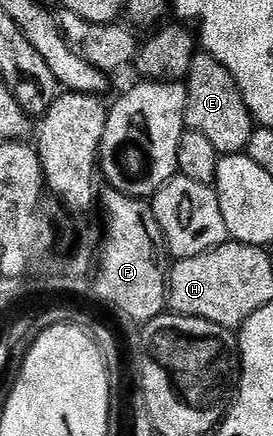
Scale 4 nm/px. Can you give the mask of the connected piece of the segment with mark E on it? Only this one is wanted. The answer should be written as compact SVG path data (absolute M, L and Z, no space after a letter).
M195 52L190 64L190 74L184 78L184 84L186 87L186 129L200 131L200 135L206 136L220 155L238 155L246 150L248 139L252 139L254 134L256 122L236 87L236 79L232 79L232 75L225 67L210 53Z

